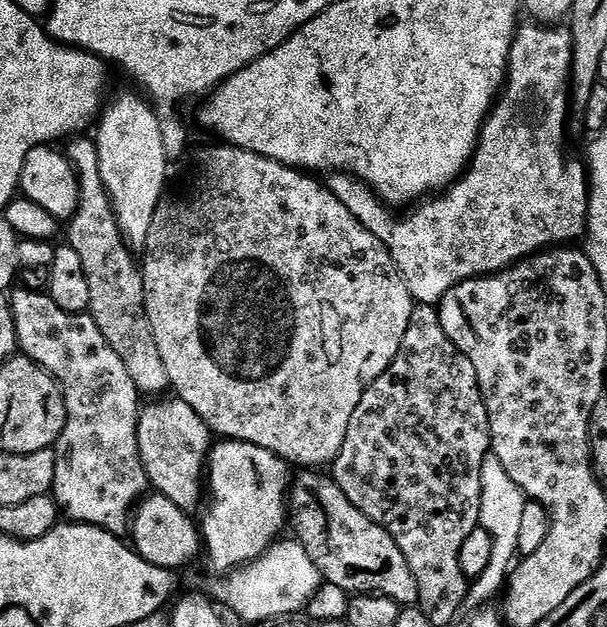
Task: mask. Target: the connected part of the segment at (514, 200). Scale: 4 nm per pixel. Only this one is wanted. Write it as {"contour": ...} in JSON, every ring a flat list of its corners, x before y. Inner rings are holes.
{"contour":[[527,23,526,27,525,24,518,26,517,36,513,38,505,85,481,128,473,162,452,187,414,206,410,210,414,211,404,219,357,176,348,173,328,176,329,190,387,248,418,304,440,304,441,298,463,281,478,279,480,275,496,275,539,251,573,245,576,239,586,238,590,193,587,167,582,160,580,163,565,156,565,126,571,120,573,34,561,25]]}

